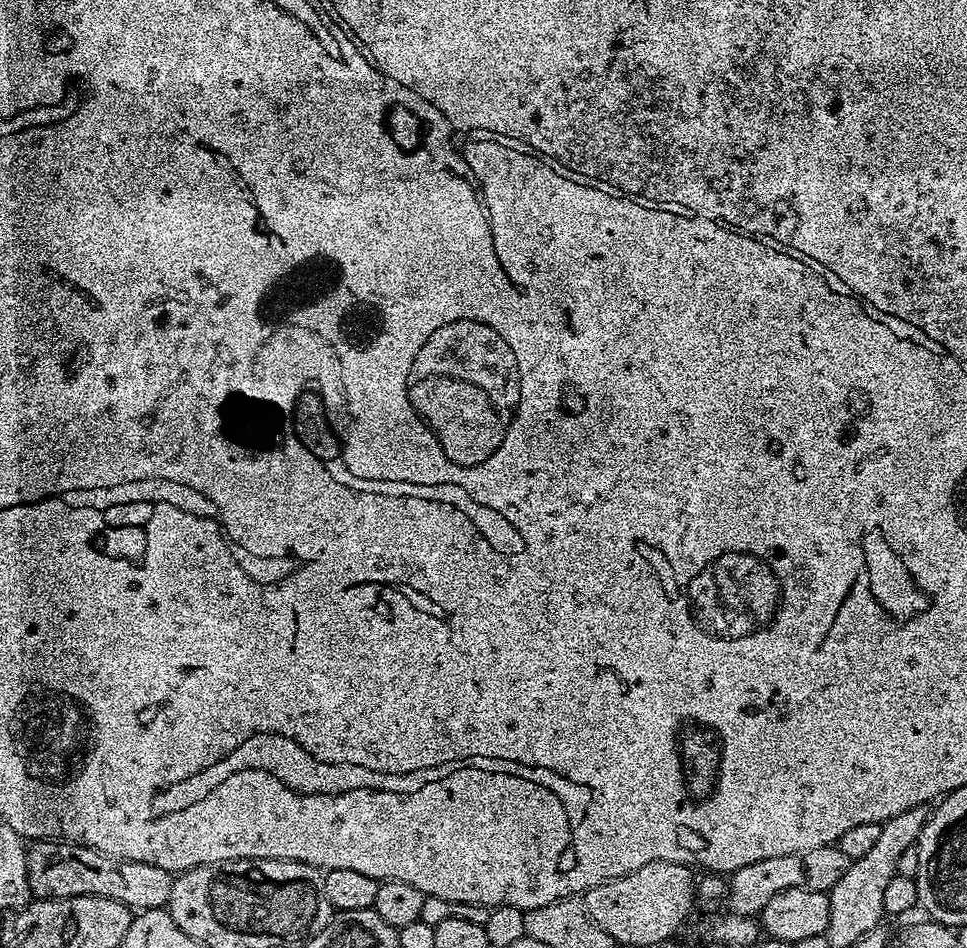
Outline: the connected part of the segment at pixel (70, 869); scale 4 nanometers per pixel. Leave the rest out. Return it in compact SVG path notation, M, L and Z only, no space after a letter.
M33 840L27 845L26 851L28 885L33 897L40 900L101 896L122 902L140 912L149 912L155 908L167 909L174 876L162 870L162 866L119 860L81 844L69 844L67 840Z

